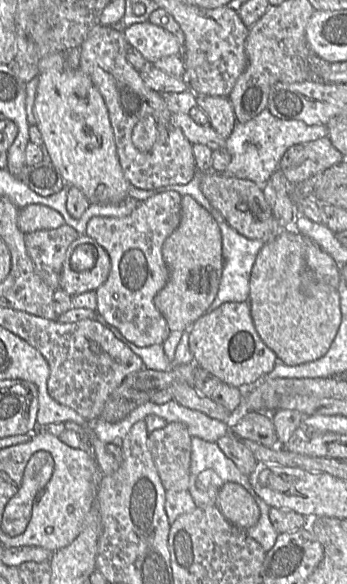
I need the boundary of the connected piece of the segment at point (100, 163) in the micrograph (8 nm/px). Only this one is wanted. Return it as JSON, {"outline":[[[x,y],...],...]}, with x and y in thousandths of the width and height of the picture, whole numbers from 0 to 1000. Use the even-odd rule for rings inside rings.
{"outline":[[[156,91],[110,106],[112,125],[98,175],[101,212],[112,221],[147,277],[170,291],[190,318],[225,322],[265,349],[337,351],[369,337],[380,318],[343,279],[326,221],[300,170],[254,128],[202,116],[184,91]]]}

